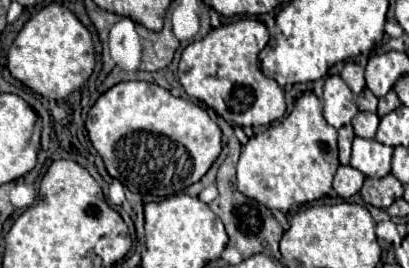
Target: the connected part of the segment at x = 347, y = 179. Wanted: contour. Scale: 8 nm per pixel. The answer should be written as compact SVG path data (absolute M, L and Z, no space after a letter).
M340 166L336 176L334 176L334 190L338 192L338 196L342 198L350 198L356 192L360 192L362 184L364 184L364 174L352 166Z

